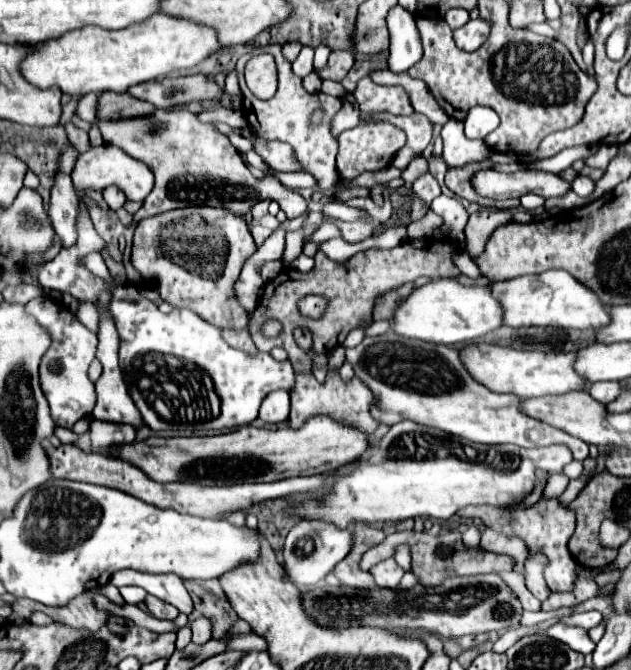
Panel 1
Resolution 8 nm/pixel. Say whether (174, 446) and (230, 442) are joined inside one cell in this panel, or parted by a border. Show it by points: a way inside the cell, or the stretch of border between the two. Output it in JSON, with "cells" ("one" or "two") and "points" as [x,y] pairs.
{"cells":"one","points":[[200,453]]}

